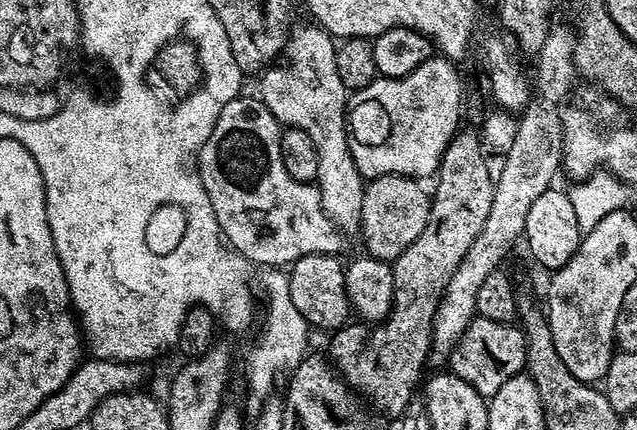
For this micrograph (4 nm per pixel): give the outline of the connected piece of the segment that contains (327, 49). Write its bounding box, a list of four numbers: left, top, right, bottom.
[259,23,366,233]

